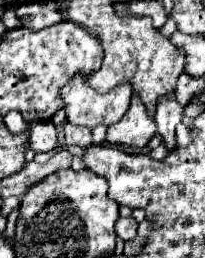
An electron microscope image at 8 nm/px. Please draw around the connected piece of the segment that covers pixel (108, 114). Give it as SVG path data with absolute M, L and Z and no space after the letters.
M76 75L70 79L70 83L62 91L64 107L68 123L74 125L112 125L122 119L122 115L128 111L128 103L132 97L132 85L120 83L108 93L98 93L90 87L88 79L84 75Z

